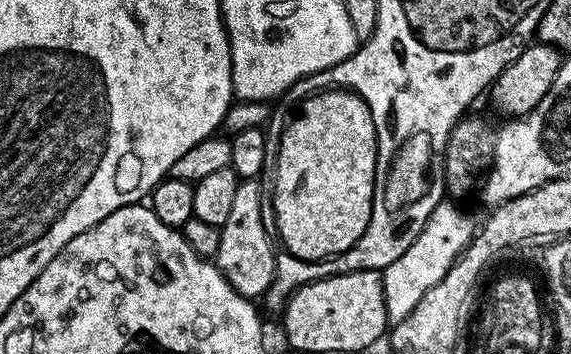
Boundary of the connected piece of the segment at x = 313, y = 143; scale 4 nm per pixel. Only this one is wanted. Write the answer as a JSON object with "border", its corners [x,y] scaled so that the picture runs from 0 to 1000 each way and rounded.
{"border":[[[611,251],[573,254],[569,260],[550,268],[534,285],[525,305],[525,322],[510,336],[506,356],[499,367],[492,407],[490,429],[485,452],[483,492],[483,537],[478,554],[478,582],[482,588],[482,610],[485,621],[487,672],[499,709],[517,723],[534,729],[580,729],[592,715],[604,712],[613,695],[623,689],[627,672],[641,650],[646,621],[651,613],[651,551],[655,545],[657,475],[660,469],[660,381],[657,379],[657,356],[651,314],[641,288],[629,268]]]}

